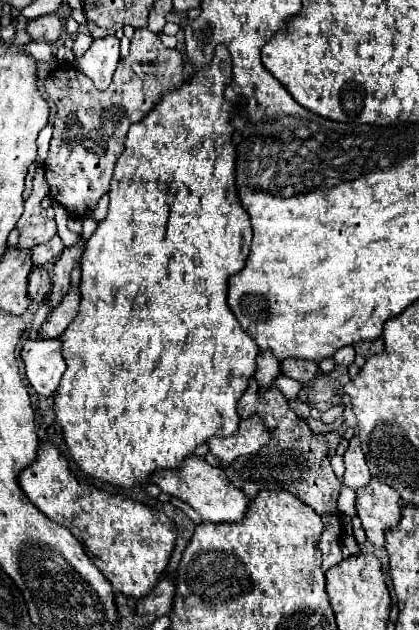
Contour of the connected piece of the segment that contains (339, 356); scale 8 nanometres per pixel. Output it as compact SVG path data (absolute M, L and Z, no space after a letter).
M353 346L341 348L341 350L333 356L333 360L335 360L337 364L343 364L343 366L349 366L349 364L353 362L353 358L355 358L355 350L353 350Z

